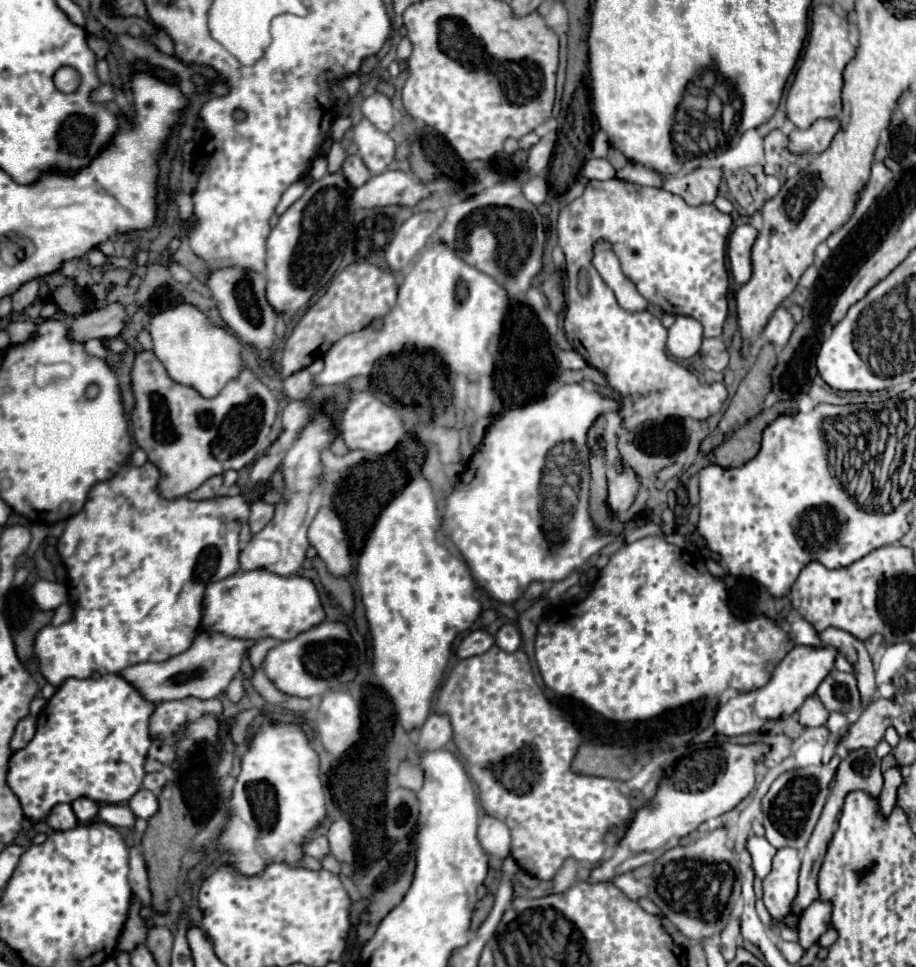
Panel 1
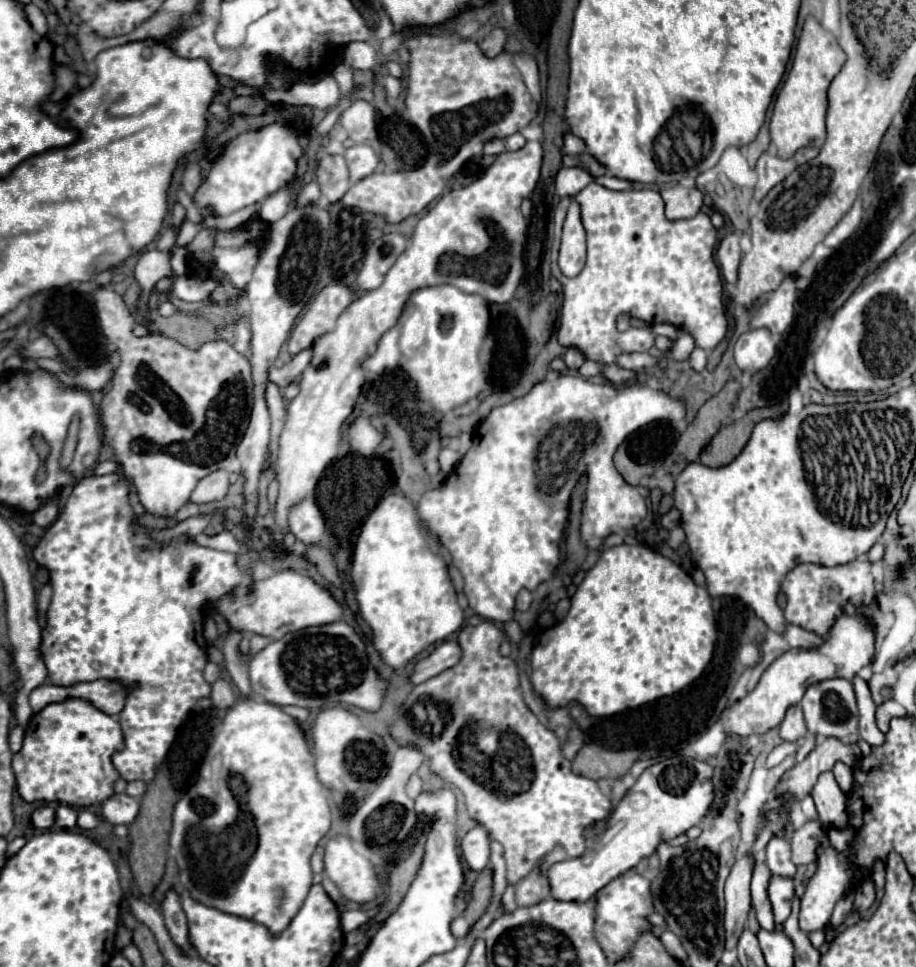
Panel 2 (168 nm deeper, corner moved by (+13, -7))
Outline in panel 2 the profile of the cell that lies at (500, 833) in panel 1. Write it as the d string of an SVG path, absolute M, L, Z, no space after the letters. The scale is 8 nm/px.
M481 826L469 830L461 840L461 852L467 866L475 872L481 872L489 864L489 838Z

